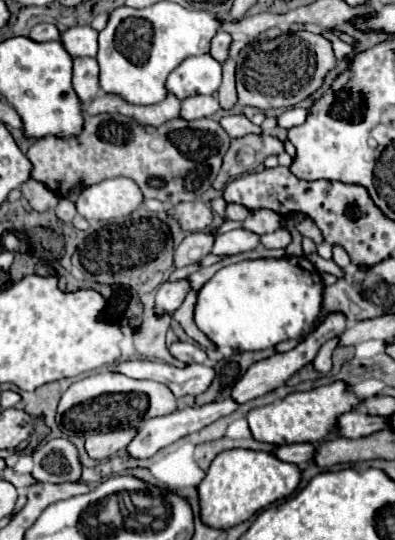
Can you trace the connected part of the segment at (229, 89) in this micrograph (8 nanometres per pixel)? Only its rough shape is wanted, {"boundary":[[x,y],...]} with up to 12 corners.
{"boundary":[[235,61],[223,63],[223,83],[219,103],[231,109],[237,103],[235,93]]}

